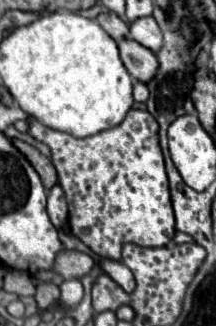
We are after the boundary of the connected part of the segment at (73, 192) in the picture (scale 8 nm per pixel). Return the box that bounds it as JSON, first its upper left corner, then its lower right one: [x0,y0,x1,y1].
[27,109,175,261]

